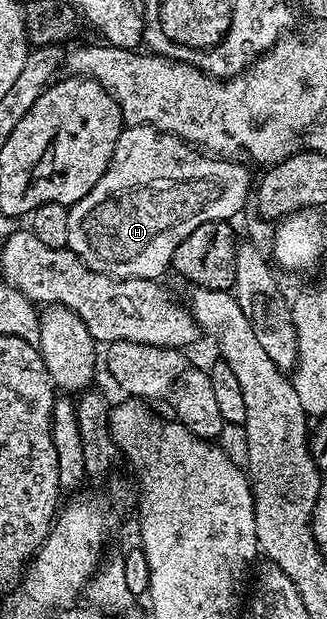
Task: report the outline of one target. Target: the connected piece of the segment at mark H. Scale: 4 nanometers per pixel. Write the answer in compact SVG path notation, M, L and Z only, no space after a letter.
M150 125L124 128L105 175L97 179L89 195L68 208L67 248L93 271L118 277L120 281L130 277L146 281L162 278L162 273L171 269L177 247L181 247L181 243L185 243L201 223L230 222L231 217L237 216L246 205L248 208L253 193L253 177L251 181L250 171L237 162L219 155L208 155L172 133L161 133Z

